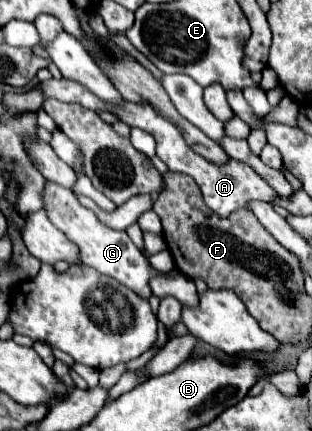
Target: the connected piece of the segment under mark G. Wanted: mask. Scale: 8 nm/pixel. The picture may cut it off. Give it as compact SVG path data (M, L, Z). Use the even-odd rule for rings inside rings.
M56 183L46 185L44 191L44 209L50 217L50 221L68 235L68 239L72 239L78 247L80 247L80 255L82 255L82 263L88 267L94 267L98 273L108 275L116 281L120 281L124 287L128 287L130 291L134 291L138 297L142 299L150 299L152 289L150 289L150 279L158 277L158 275L166 275L166 277L176 277L178 269L172 269L168 273L162 273L158 269L154 269L148 261L148 257L132 243L132 239L128 237L126 231L114 231L102 223L98 223L98 219L94 217L92 211L84 209L78 201L76 195L72 191L66 191L64 187L58 187Z

